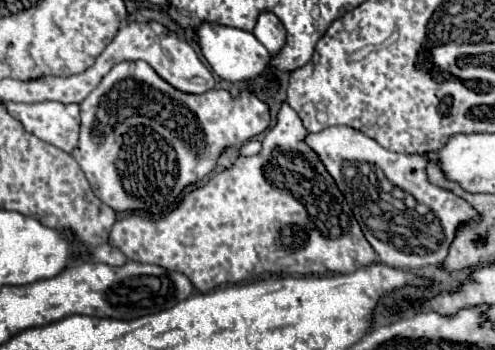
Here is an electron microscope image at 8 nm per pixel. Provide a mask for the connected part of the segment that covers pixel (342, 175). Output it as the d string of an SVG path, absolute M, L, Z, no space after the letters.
M327 127L319 133L307 133L305 143L319 155L327 173L335 179L365 239L385 265L399 269L441 265L457 225L465 219L477 219L477 211L469 203L427 181L427 159L423 155L387 151L351 127Z

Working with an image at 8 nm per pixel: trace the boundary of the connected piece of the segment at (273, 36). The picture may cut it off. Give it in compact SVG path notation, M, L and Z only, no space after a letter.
M261 13L259 21L253 29L253 33L257 35L257 39L261 39L261 43L267 47L267 51L277 57L281 47L285 45L285 27L281 25L281 21L273 15L273 13Z

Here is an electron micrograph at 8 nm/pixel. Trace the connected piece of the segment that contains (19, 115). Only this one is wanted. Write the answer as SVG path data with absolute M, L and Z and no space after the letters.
M41 101L41 103L7 103L7 111L23 123L23 127L45 143L67 153L79 139L79 105Z

